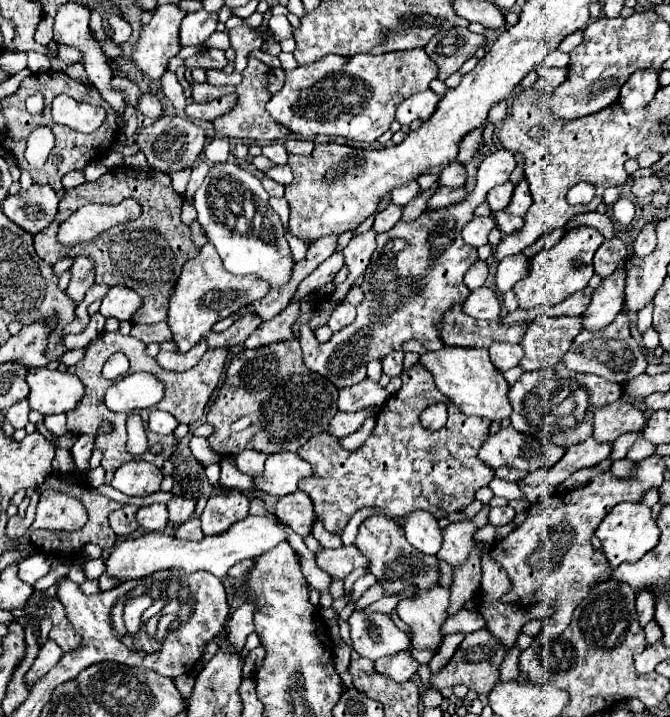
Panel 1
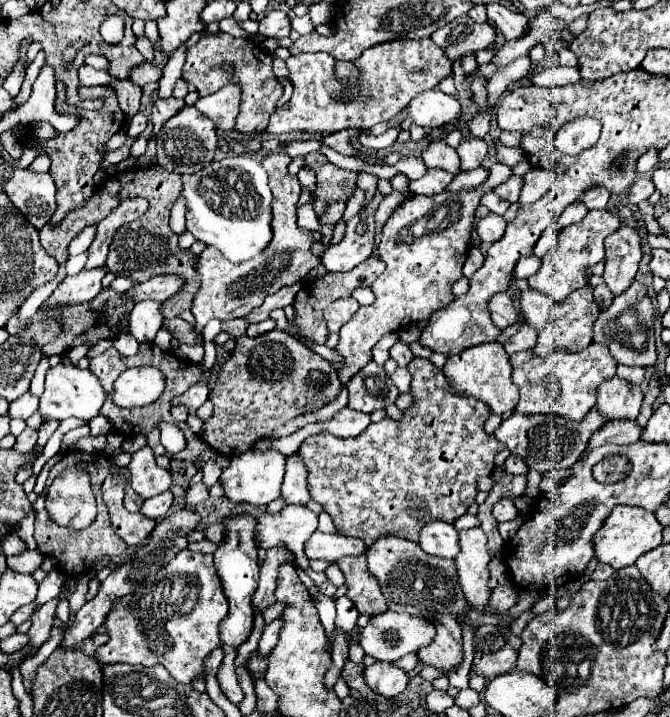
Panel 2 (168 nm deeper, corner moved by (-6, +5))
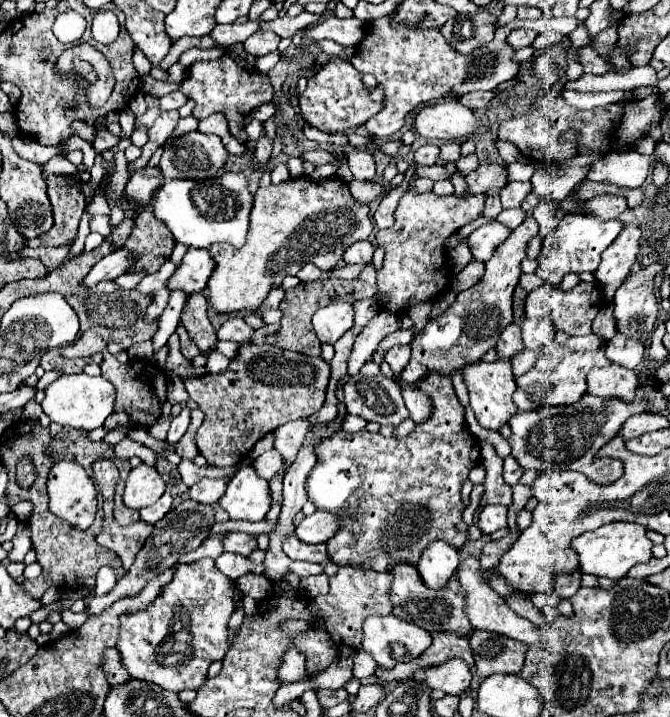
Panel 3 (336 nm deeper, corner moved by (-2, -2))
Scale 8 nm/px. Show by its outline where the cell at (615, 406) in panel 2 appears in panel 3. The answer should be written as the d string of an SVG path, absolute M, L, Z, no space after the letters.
M616 363L602 369L592 369L588 375L588 393L600 399L622 399L626 403L632 403L636 397L636 389L636 373Z

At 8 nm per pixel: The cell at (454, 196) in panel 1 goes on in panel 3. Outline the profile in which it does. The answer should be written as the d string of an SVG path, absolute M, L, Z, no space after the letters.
M498 163L492 165L480 165L476 171L466 175L466 193L462 195L462 199L468 199L470 195L476 193L488 193L494 187L504 187L508 183L506 179L506 169Z

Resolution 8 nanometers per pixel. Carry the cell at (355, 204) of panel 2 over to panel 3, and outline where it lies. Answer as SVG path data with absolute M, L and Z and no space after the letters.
M352 179L352 181L348 183L348 187L350 187L350 195L352 195L358 203L362 203L362 205L368 205L368 203L372 203L376 197L382 195L382 187L380 187L378 183L368 183L368 181L356 181L356 179Z

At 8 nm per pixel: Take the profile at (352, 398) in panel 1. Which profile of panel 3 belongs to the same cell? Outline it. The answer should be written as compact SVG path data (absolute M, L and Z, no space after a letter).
M374 361L364 363L364 367L354 377L350 377L350 381L344 385L342 393L344 393L344 405L348 413L358 415L366 421L376 421L380 425L398 425L408 417L408 409L404 405L396 379L384 377Z

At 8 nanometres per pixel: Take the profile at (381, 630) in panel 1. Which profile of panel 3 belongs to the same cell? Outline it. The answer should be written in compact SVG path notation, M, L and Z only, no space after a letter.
M372 615L364 623L362 649L366 653L370 653L380 667L396 667L396 663L410 661L410 659L422 655L430 647L430 643L432 643L432 637L428 631L420 629L414 623L406 623L406 621L398 619L396 615L386 615L386 617Z

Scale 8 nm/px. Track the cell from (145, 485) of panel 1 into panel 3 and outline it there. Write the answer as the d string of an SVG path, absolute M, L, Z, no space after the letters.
M140 463L128 475L126 489L124 489L124 503L126 507L132 507L132 509L154 505L164 495L164 489L166 489L166 483L162 475L154 467Z

